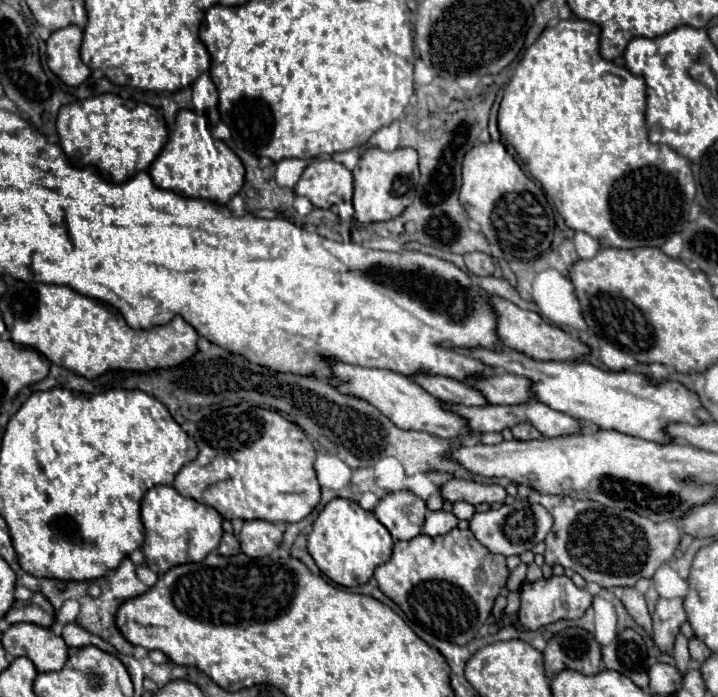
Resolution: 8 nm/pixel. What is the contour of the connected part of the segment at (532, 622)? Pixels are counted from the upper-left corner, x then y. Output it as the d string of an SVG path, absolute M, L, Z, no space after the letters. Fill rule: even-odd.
M551 576L551 578L541 578L535 582L523 582L517 630L533 632L557 620L577 620L585 614L591 602L593 602L593 596L585 588L575 586L569 576Z

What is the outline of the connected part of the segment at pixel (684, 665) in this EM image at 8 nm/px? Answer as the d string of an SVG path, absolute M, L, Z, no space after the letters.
M681 633L675 638L673 658L677 660L677 668L681 674L685 674L689 670L689 662L691 660L688 650L688 639Z

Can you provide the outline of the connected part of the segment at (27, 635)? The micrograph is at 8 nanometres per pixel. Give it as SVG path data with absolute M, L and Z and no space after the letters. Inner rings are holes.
M29 622L9 626L9 630L3 632L1 642L10 658L27 656L39 672L61 670L69 650L61 636L55 636L49 628Z

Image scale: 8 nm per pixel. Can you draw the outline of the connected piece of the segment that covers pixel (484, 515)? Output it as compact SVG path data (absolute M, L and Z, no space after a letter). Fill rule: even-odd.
M517 500L511 506L501 504L501 508L491 508L487 512L475 512L475 516L469 522L469 530L473 532L473 536L489 552L501 556L519 556L525 550L531 550L537 542L545 540L551 526L553 526L551 514L543 506L529 504L527 500Z

